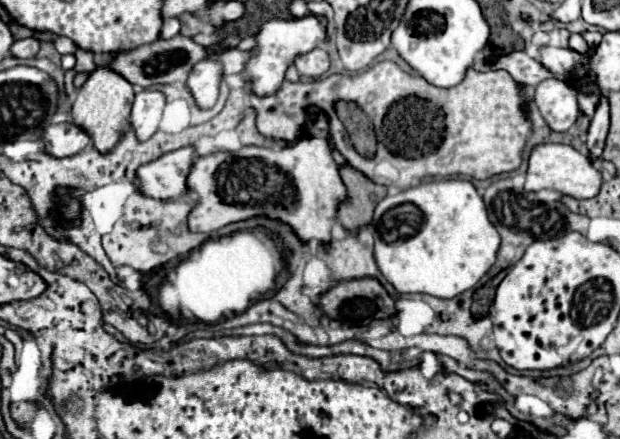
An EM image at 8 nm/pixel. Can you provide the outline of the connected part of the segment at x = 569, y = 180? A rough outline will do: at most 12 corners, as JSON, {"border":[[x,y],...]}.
{"border":[[538,144],[524,190],[598,194],[602,174],[572,146]]}

